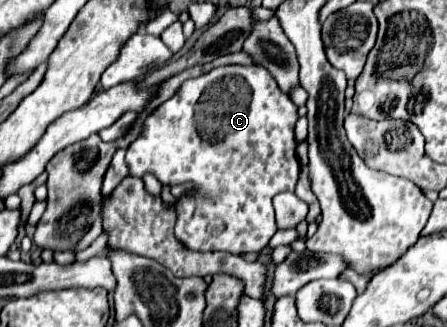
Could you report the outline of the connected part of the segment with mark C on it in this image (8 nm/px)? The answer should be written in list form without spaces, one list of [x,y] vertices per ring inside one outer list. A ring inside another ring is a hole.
[[[225,65],[185,81],[181,89],[143,121],[141,135],[127,149],[129,175],[155,175],[161,185],[193,183],[193,189],[177,199],[175,237],[193,251],[261,251],[277,231],[271,199],[283,191],[295,191],[301,171],[297,159],[297,105],[281,93],[277,81],[261,65]]]

